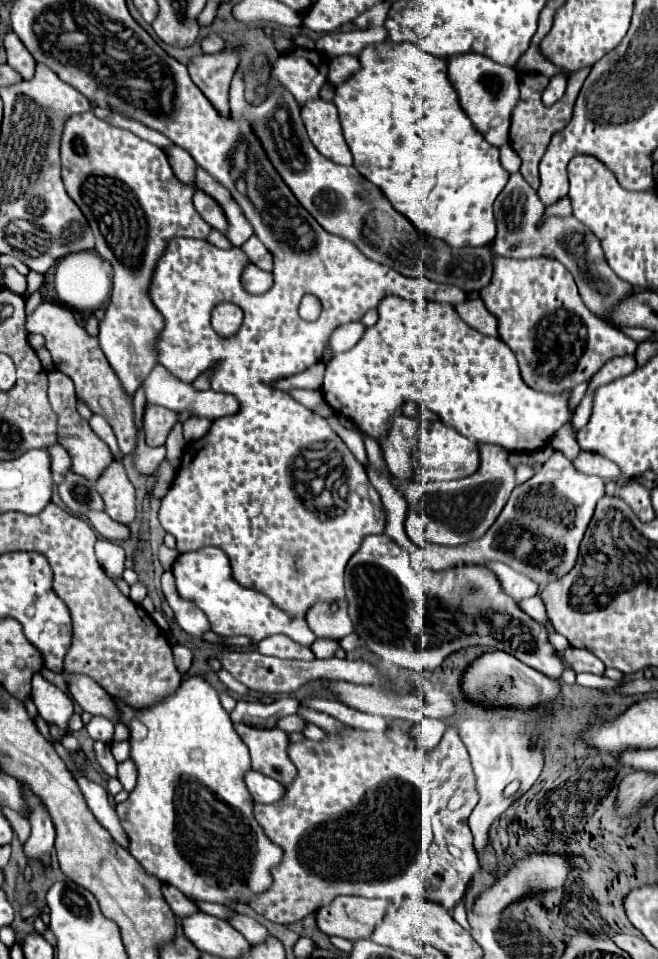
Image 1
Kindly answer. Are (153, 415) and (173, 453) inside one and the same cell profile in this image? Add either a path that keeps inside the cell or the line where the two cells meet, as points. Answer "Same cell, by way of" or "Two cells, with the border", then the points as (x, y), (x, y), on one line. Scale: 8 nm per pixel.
Two cells, with the border (165, 445), (170, 430), (174, 427), (174, 424), (177, 421), (179, 421)

